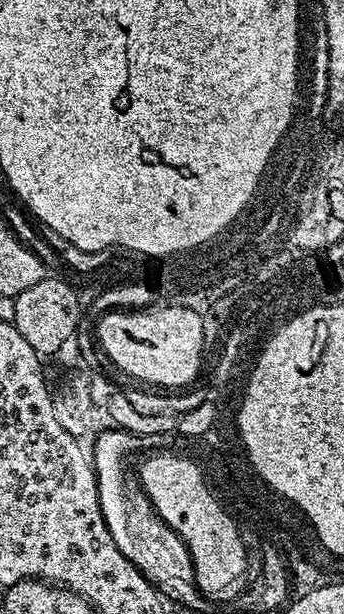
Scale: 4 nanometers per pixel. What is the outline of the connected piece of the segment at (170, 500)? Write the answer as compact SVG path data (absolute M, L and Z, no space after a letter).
M159 452L144 464L143 470L138 471L138 479L142 483L144 493L151 499L156 512L179 534L180 540L187 545L191 553L193 568L195 569L195 584L202 590L219 590L219 587L227 585L229 581L235 581L235 575L239 574L240 566L243 566L243 551L239 548L239 539L232 529L231 522L220 513L219 506L208 497L207 490L200 483L199 474L189 465L190 457L178 458L172 452Z

